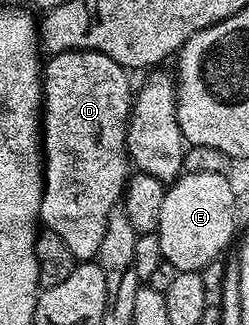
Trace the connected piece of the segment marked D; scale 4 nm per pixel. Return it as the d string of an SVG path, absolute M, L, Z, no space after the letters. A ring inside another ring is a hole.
M64 51L52 56L43 67L43 174L45 176L45 190L41 192L40 222L59 237L63 237L67 249L71 249L74 260L93 261L99 253L99 245L103 245L103 233L107 233L107 217L118 210L123 199L126 182L131 174L131 162L125 147L125 135L128 129L130 108L133 105L135 87L129 84L130 72L120 67L111 57L98 51Z

